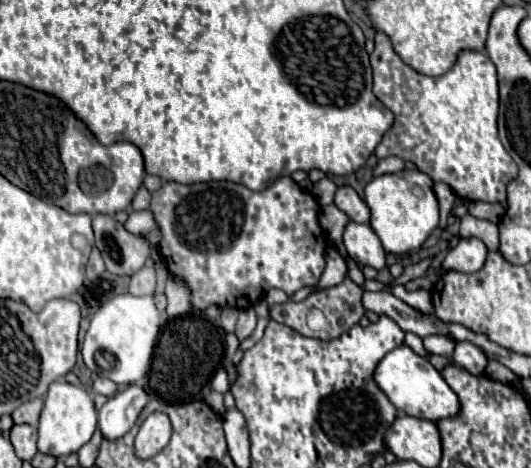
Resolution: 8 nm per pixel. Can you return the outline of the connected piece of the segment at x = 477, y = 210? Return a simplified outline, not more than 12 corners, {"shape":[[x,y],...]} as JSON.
{"shape":[[471,201],[473,217],[499,223],[503,205]]}

